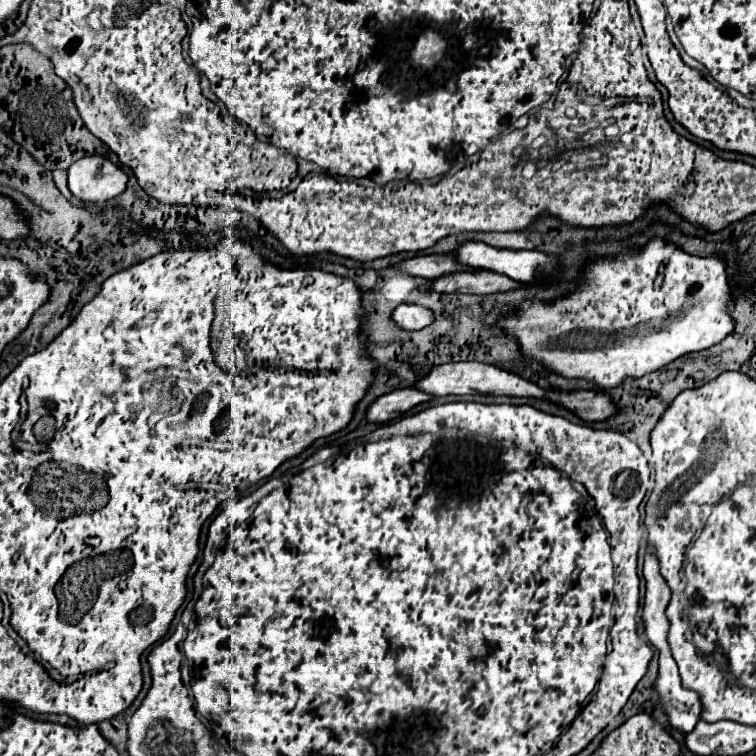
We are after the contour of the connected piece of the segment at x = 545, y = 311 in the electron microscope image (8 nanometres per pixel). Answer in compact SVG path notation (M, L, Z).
M653 239L645 251L633 251L617 259L601 259L587 265L579 291L555 301L553 305L525 301L513 315L501 317L495 329L513 333L521 343L523 355L535 357L557 375L589 379L603 389L611 389L621 385L627 377L643 377L681 355L723 341L735 327L729 315L729 291L721 257L693 257L679 251L673 243Z

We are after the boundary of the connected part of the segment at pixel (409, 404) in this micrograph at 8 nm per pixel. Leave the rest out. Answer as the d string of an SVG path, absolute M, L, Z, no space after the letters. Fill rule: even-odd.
M397 389L393 393L387 393L385 397L379 397L367 411L367 419L373 423L385 423L391 419L401 417L403 413L411 411L419 403L431 401L433 395L421 391L421 389Z

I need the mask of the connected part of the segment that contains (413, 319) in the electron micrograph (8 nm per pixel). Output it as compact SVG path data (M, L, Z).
M405 303L393 311L393 321L403 329L423 329L435 321L435 315L423 305Z

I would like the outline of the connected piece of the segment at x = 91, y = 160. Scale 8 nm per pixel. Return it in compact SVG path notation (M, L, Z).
M91 155L69 167L69 189L79 201L103 203L127 187L127 175L103 155Z

